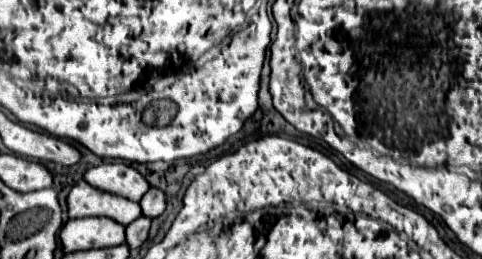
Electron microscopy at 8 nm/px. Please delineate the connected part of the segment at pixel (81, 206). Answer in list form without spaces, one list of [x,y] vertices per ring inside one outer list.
[[[80,180],[68,194],[68,214],[70,218],[108,216],[126,226],[142,216],[142,208],[138,202],[130,202],[128,198],[120,198],[110,192],[102,192]]]

